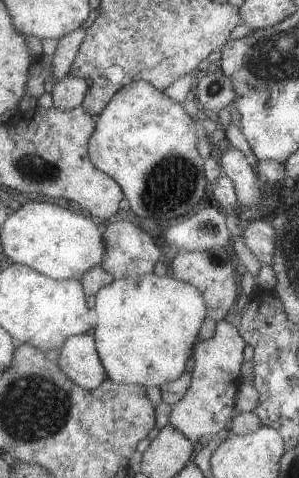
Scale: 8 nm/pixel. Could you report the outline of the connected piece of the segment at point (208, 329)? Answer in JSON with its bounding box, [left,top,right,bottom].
[172,247,240,340]

